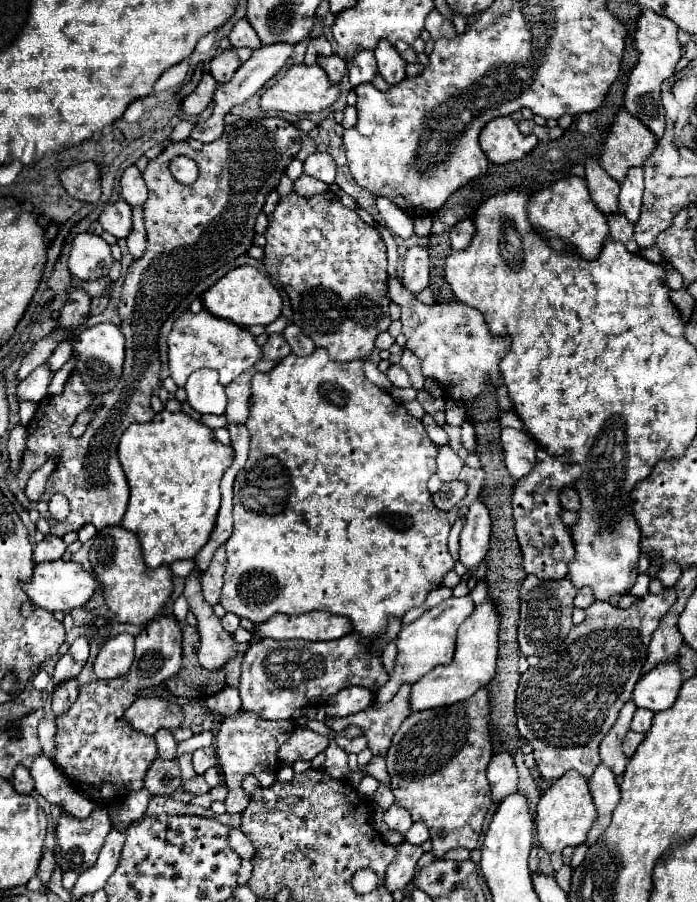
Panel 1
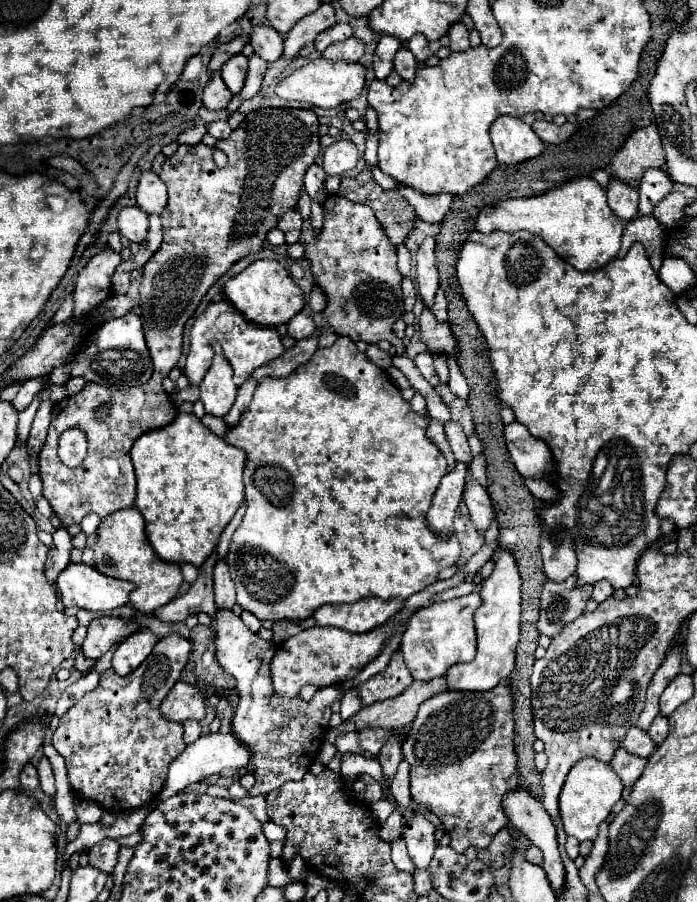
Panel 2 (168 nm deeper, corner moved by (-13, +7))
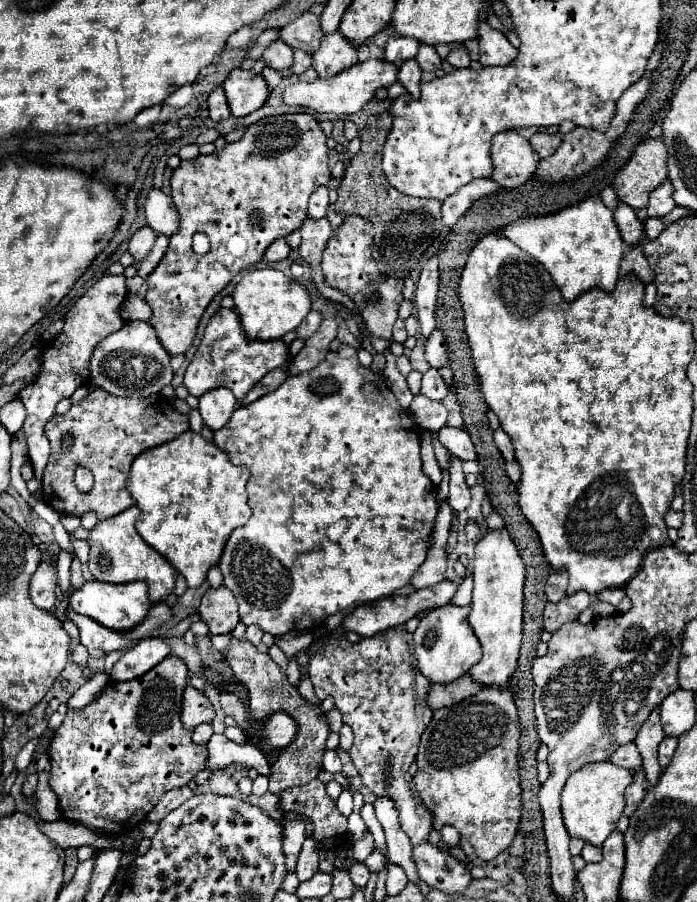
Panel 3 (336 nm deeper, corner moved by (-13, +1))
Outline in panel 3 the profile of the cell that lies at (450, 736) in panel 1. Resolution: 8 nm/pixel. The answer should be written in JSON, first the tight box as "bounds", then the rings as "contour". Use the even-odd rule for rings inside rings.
{"bounds":[414,688,522,860],"contour":[[[486,688],[482,690],[480,694],[474,694],[450,708],[442,708],[442,710],[436,710],[434,712],[434,718],[432,722],[428,724],[428,728],[424,730],[422,734],[422,740],[420,740],[420,746],[418,746],[418,756],[416,756],[416,764],[418,764],[418,772],[414,776],[414,784],[416,784],[416,790],[424,802],[426,808],[430,808],[430,812],[434,814],[434,822],[432,822],[432,828],[434,830],[440,830],[442,826],[450,824],[454,826],[462,838],[466,838],[476,854],[482,858],[482,860],[494,860],[502,850],[506,850],[514,836],[516,836],[516,830],[518,830],[518,822],[520,822],[520,808],[522,808],[522,802],[520,802],[520,774],[518,774],[518,748],[520,748],[520,722],[518,722],[518,710],[516,710],[516,704],[514,704],[514,698],[512,698],[512,692],[510,690],[496,690],[496,688]]]}

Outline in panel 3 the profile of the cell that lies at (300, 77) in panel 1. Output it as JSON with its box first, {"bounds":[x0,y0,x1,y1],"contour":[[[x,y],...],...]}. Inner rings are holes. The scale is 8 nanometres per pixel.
{"bounds":[284,58,398,114],"contour":[[[370,58],[366,62],[358,62],[352,68],[344,70],[342,74],[336,74],[332,78],[316,78],[314,82],[296,82],[284,90],[284,102],[288,106],[306,106],[316,112],[328,112],[328,114],[356,114],[364,108],[366,102],[370,102],[378,88],[390,88],[398,78],[396,64],[390,64],[386,60]]]}

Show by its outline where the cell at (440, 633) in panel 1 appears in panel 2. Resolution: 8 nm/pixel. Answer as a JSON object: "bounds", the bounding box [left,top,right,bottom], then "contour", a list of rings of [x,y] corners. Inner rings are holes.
{"bounds":[400,592,482,680],"contour":[[[472,592],[468,596],[420,608],[410,618],[408,628],[400,642],[400,652],[404,654],[406,668],[410,668],[414,680],[430,680],[436,676],[444,676],[452,664],[470,662],[476,656],[476,632],[472,616],[480,602],[482,602],[480,594]]]}

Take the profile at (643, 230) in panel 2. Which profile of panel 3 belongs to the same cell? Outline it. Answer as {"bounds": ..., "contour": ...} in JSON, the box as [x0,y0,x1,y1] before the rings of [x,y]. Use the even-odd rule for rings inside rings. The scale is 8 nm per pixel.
{"bounds":[620,246,654,284],"contour":[[[632,246],[624,260],[622,260],[622,266],[620,266],[620,276],[628,276],[628,274],[636,274],[636,278],[642,282],[642,284],[650,284],[654,280],[654,274],[642,254],[642,246]]]}

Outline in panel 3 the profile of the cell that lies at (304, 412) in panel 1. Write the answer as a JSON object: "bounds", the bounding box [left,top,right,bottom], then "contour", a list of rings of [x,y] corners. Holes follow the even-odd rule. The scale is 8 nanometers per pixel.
{"bounds":[214,344,438,636],"contour":[[[344,344],[338,352],[328,352],[326,360],[322,360],[314,370],[290,376],[274,392],[268,392],[266,396],[248,406],[240,406],[232,414],[230,422],[222,430],[214,432],[214,442],[230,456],[232,464],[244,466],[252,474],[248,482],[248,504],[254,514],[246,526],[238,526],[230,534],[218,564],[224,576],[224,586],[232,590],[238,598],[240,622],[244,622],[246,626],[256,624],[262,632],[268,632],[272,636],[288,634],[288,630],[308,630],[352,604],[372,602],[394,594],[402,586],[408,586],[412,574],[426,560],[426,540],[430,530],[434,528],[434,514],[438,512],[438,502],[436,486],[422,472],[420,430],[410,414],[398,404],[384,378],[358,362],[358,352],[352,346]]]}

